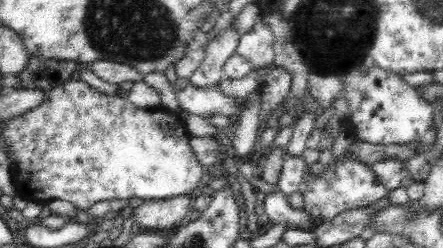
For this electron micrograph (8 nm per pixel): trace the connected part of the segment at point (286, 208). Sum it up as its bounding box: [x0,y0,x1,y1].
[260,188,323,231]

